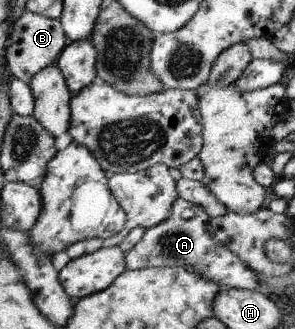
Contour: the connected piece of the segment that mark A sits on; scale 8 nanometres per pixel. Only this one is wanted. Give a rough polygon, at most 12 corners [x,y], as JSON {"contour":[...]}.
{"contour":[[179,197],[127,252],[127,269],[183,266],[222,288],[259,274],[215,246],[201,206]]}

